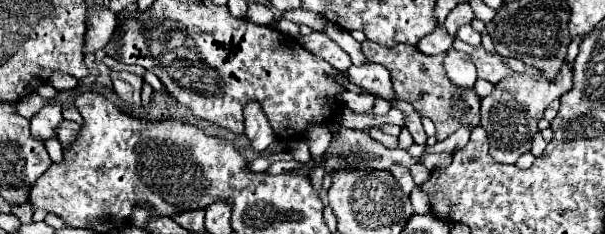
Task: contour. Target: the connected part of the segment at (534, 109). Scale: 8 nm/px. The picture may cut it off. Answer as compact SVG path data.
M563 65L561 71L557 73L555 81L547 81L543 79L543 73L541 73L541 79L539 81L533 81L531 77L527 75L521 75L521 73L515 73L513 77L501 81L491 95L487 95L483 101L481 101L481 127L485 129L487 137L489 137L489 145L491 145L491 155L493 159L497 159L497 163L515 163L523 153L531 151L531 143L533 143L533 137L535 133L539 131L537 129L537 123L539 119L543 117L543 111L547 109L547 105L555 99L559 99L561 95L565 95L565 91L569 91L571 87L571 67L569 65Z

